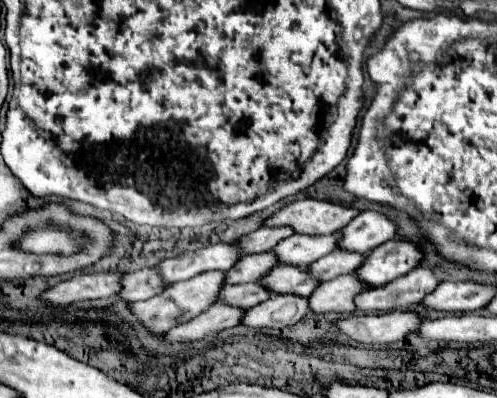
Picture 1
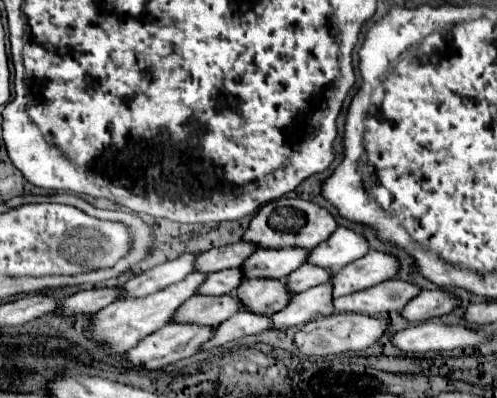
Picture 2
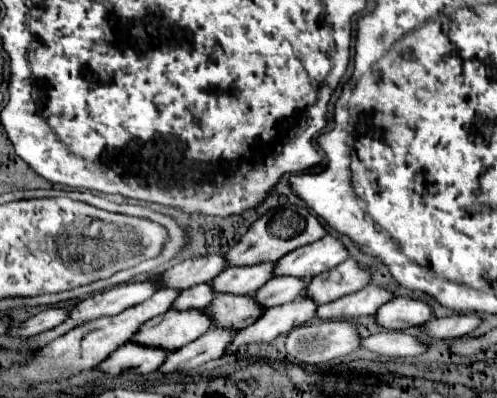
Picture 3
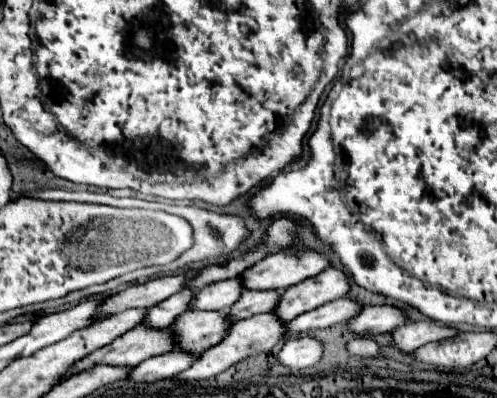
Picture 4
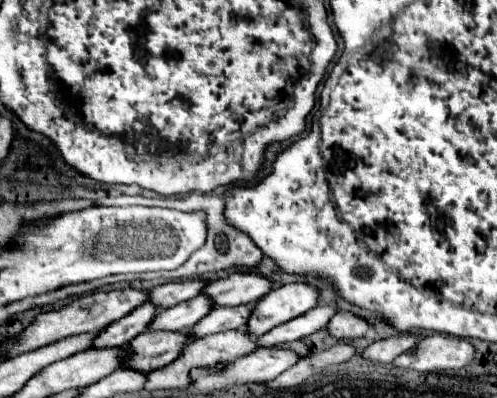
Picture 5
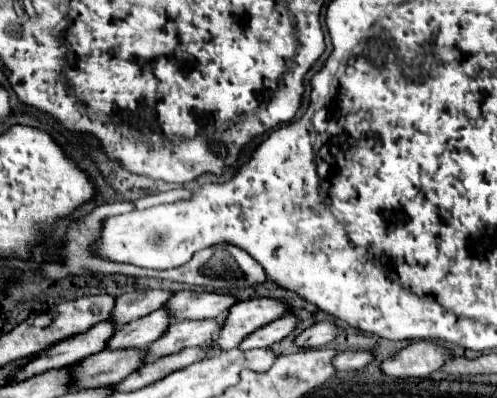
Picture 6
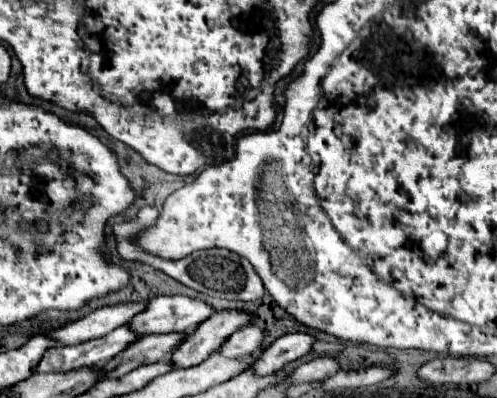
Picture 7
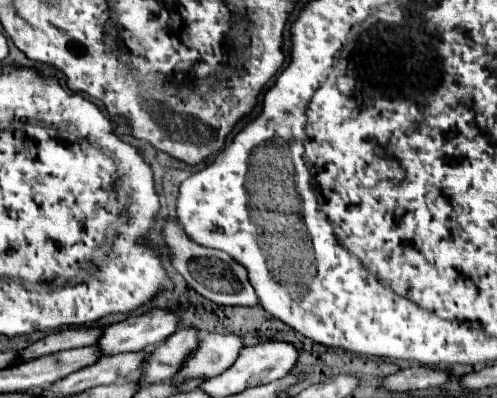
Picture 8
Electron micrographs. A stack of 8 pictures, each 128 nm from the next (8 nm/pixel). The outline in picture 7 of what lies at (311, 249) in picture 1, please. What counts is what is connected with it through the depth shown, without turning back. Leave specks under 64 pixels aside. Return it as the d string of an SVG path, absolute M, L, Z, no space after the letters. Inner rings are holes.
M120 326L112 330L108 336L88 340L84 344L76 346L56 346L50 348L40 364L34 368L34 372L68 372L82 366L102 366L112 356L120 354L128 344L134 344L138 340L138 334L130 330L130 326Z

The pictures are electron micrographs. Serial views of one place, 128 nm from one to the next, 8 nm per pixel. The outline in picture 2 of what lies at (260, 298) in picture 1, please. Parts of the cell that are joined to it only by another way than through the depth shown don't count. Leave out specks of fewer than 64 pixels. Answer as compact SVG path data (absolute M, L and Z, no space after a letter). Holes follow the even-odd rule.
M196 294L180 306L174 322L182 322L182 324L196 322L202 326L218 326L238 310L242 310L242 304L232 294L224 294L224 296Z

